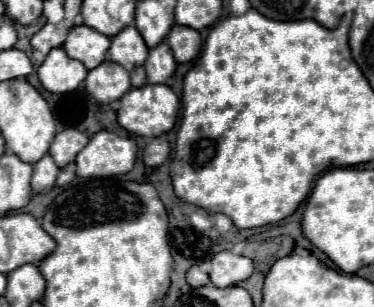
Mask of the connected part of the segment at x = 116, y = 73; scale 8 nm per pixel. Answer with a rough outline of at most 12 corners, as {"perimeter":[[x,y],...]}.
{"perimeter":[[106,60],[88,72],[84,88],[110,104],[132,88],[130,74]]}

